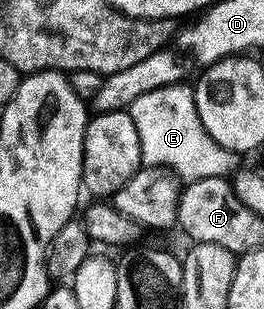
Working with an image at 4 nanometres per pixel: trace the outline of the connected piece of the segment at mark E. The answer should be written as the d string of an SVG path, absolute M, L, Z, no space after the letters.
M190 84L166 85L164 89L149 91L132 103L129 112L133 123L137 127L139 146L141 147L141 161L144 166L169 169L176 177L187 183L209 179L210 177L230 178L240 168L240 154L221 147L221 143L217 143L213 139L213 135L209 135L209 131L205 131L205 127L197 115L195 91Z

